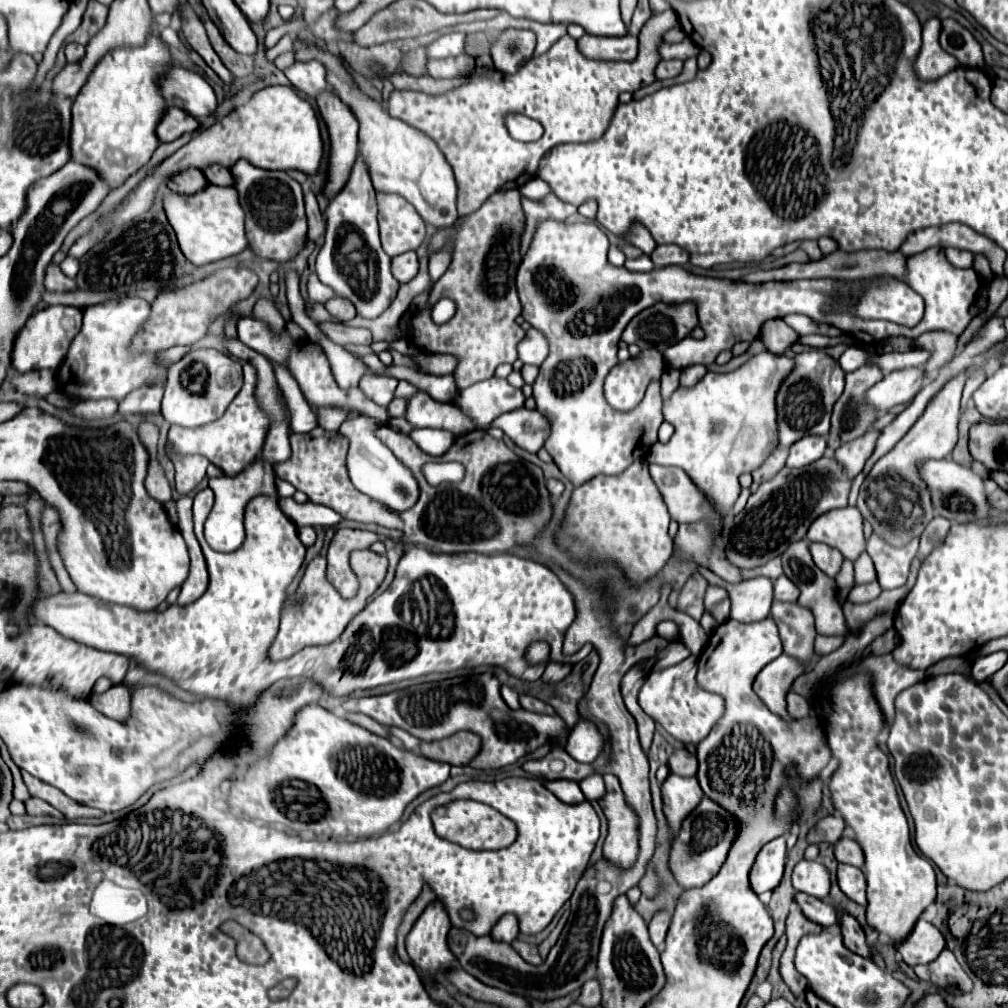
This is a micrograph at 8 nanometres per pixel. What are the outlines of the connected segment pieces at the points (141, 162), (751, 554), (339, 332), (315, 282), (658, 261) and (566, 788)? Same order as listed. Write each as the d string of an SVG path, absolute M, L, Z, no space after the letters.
M158 32L148 38L146 46L112 50L96 64L72 104L70 160L100 170L100 178L104 178L112 190L146 166L160 144L156 138L156 124L168 104L158 90L158 78L168 70L170 60L168 46Z
M820 458L810 466L796 470L780 470L776 478L760 484L760 488L748 498L746 508L734 518L728 546L728 558L738 568L756 568L780 556L790 542L798 542L806 536L810 524L828 510L848 506L852 480L836 458Z
M320 324L322 330L328 334L328 338L336 344L372 344L372 334L364 328L350 328L346 324Z
M312 274L310 280L308 280L308 294L310 294L310 300L312 300L312 302L326 302L326 300L334 298L334 290L328 288L328 286L324 286L324 284L316 278L316 274Z
M676 244L656 246L654 252L650 254L650 258L656 268L664 268L664 266L672 266L672 264L678 264L678 266L688 264L688 252Z
M546 780L544 786L554 792L560 800L574 804L580 802L580 786L576 782L568 782L568 780Z

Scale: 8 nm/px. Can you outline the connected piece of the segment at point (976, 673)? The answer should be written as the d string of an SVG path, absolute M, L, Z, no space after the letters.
M994 652L994 654L988 654L988 656L980 656L972 666L972 678L976 682L984 682L994 672L998 672L1004 664L1006 664L1006 654L1004 652Z

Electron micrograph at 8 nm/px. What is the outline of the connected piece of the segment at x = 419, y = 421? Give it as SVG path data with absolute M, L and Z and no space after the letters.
M418 390L406 408L406 420L414 428L440 428L454 436L468 434L474 430L472 420L452 402L438 402L426 392Z

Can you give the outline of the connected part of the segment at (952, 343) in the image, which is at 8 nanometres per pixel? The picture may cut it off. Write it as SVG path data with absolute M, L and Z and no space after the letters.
M928 332L916 338L916 346L930 350L932 358L926 364L928 378L934 376L936 370L940 370L944 364L948 364L956 354L956 336L948 332Z

